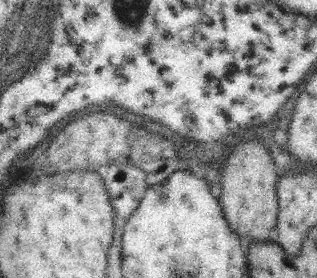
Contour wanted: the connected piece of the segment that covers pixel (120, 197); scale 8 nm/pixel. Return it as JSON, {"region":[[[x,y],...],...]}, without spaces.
{"region":[[[122,163],[110,165],[106,169],[104,189],[110,197],[112,209],[116,211],[116,219],[128,219],[136,211],[140,199],[144,197],[148,183],[142,169],[130,163]]]}

